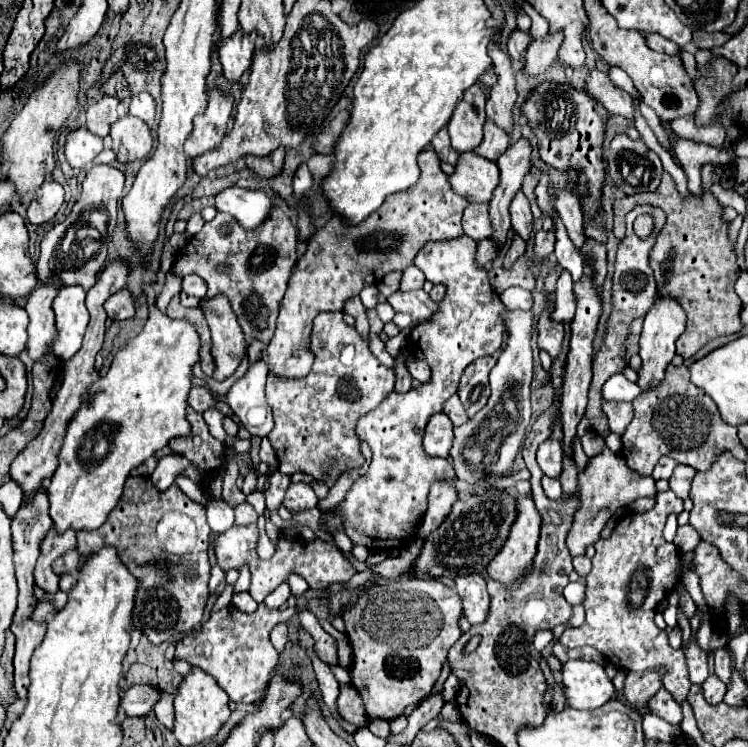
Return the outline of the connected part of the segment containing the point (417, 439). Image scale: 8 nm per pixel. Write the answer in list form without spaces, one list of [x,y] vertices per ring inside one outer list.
[[[466,235],[452,239],[452,241],[432,241],[426,243],[420,253],[414,259],[414,265],[426,275],[426,279],[430,283],[436,285],[444,285],[446,287],[446,295],[444,299],[438,303],[436,315],[432,315],[432,319],[416,325],[412,329],[412,333],[406,339],[406,345],[410,349],[410,353],[418,359],[424,359],[430,365],[432,377],[428,383],[422,383],[416,388],[410,389],[406,393],[396,393],[392,391],[376,409],[372,409],[370,413],[366,413],[364,417],[358,419],[358,429],[356,435],[366,441],[372,449],[372,463],[366,471],[366,475],[358,477],[354,481],[354,485],[350,487],[350,491],[346,493],[344,501],[338,503],[334,509],[322,511],[320,517],[320,527],[326,533],[332,533],[334,529],[326,527],[326,517],[328,513],[334,517],[342,519],[342,529],[344,533],[350,537],[352,545],[362,545],[368,549],[388,549],[394,541],[410,541],[416,537],[416,527],[420,525],[424,511],[428,507],[428,491],[430,485],[438,479],[452,479],[454,475],[454,468],[449,459],[442,459],[442,457],[432,457],[424,451],[422,447],[422,439],[424,439],[424,427],[428,423],[428,419],[434,413],[442,411],[444,401],[456,393],[458,381],[462,371],[476,361],[478,357],[486,357],[496,353],[502,343],[504,343],[504,325],[502,325],[502,311],[504,311],[504,303],[500,301],[500,295],[492,289],[490,279],[486,269],[482,269],[476,263],[476,241],[468,239]]]

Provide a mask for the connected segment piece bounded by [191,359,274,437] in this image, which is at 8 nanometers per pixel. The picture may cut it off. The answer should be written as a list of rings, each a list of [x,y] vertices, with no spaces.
[[[264,359],[252,363],[248,371],[228,389],[224,397],[214,394],[208,385],[207,378],[201,379],[193,376],[193,386],[205,387],[217,402],[228,405],[234,415],[238,415],[240,423],[246,427],[250,435],[264,437],[274,427],[272,411],[264,399],[264,385],[266,385],[268,365]]]

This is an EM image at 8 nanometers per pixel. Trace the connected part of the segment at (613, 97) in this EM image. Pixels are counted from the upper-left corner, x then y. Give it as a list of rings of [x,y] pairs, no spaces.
[[[592,69],[586,75],[586,91],[604,105],[604,109],[608,113],[616,113],[616,115],[624,115],[630,117],[634,115],[634,107],[632,107],[632,97],[626,91],[620,91],[608,77],[608,73]]]

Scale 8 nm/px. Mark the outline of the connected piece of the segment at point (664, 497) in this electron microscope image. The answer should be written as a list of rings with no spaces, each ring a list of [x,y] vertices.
[[[668,489],[656,495],[654,509],[646,513],[626,513],[618,519],[608,539],[594,543],[596,555],[592,559],[592,571],[586,581],[586,621],[578,629],[566,629],[560,635],[560,643],[566,647],[590,645],[598,649],[612,665],[626,671],[660,671],[662,683],[676,703],[686,701],[690,679],[686,659],[680,649],[672,649],[666,639],[666,631],[654,623],[658,603],[678,583],[678,549],[662,537],[666,517],[680,513],[682,501]]]

